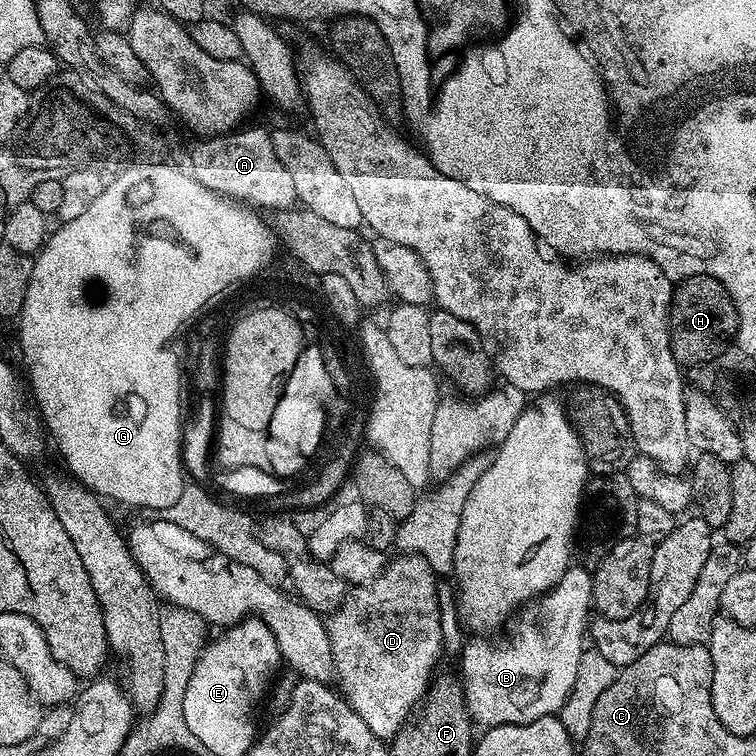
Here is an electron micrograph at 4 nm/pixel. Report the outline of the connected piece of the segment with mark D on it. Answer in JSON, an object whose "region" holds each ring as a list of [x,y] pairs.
{"region":[[[396,554],[387,561],[380,576],[368,584],[355,585],[335,612],[327,617],[330,650],[336,667],[334,676],[337,681],[340,679],[339,691],[356,711],[358,718],[370,726],[377,740],[388,742],[397,736],[428,695],[428,686],[437,671],[435,668],[440,652],[445,651],[437,587],[438,577],[426,558]]]}

